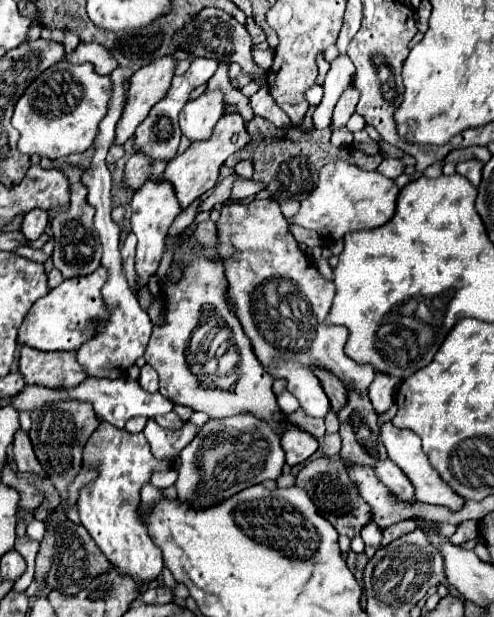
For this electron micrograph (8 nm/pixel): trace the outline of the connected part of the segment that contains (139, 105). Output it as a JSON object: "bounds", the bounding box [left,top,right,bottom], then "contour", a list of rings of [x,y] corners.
{"bounds":[115,56,175,146],"contour":[[[165,56],[155,60],[153,64],[147,64],[145,68],[139,68],[131,76],[127,104],[121,120],[117,122],[115,144],[123,146],[135,134],[135,128],[149,114],[149,110],[167,94],[167,88],[171,86],[173,70],[175,70],[175,60],[171,56]]]}

